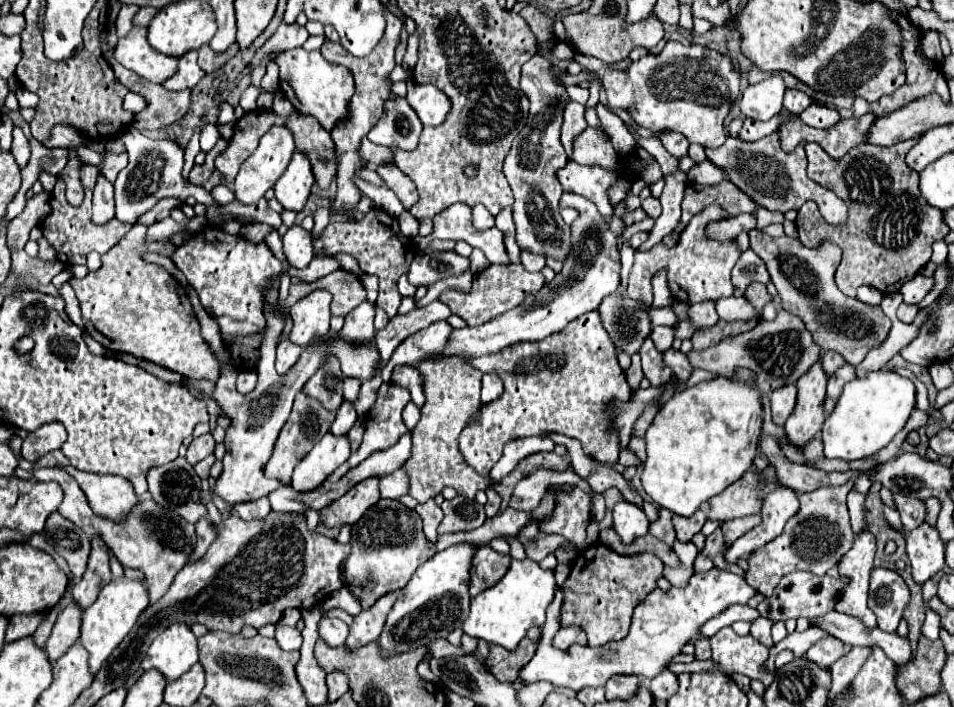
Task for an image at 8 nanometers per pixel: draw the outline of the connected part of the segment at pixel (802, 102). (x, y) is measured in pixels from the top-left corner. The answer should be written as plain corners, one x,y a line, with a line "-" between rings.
787,89
785,93
785,101
783,101
783,107
789,111
789,113
801,113
805,111
809,105
811,105
811,97
799,89

